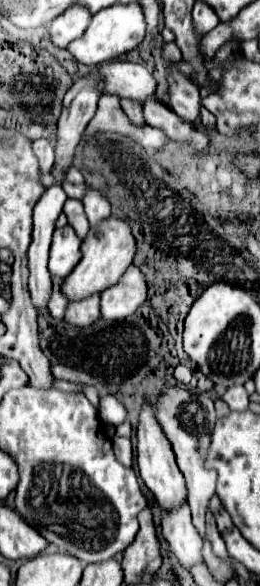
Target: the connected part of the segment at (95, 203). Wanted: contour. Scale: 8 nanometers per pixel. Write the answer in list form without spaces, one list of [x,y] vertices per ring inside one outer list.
[[[92,187],[86,189],[86,193],[82,197],[82,203],[84,203],[84,209],[86,209],[90,225],[96,225],[100,219],[104,219],[104,217],[110,215],[110,203],[108,203],[108,199],[100,191],[96,191]]]

